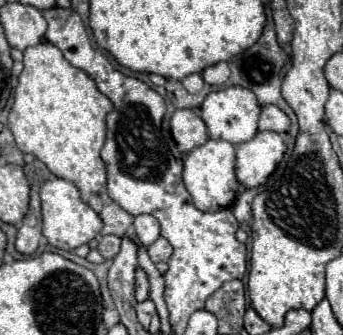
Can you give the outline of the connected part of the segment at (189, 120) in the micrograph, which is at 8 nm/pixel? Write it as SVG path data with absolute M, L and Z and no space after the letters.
M192 109L174 111L174 115L170 119L170 129L172 129L172 137L174 137L180 153L190 153L192 149L200 147L208 139L204 121Z

